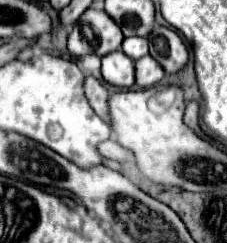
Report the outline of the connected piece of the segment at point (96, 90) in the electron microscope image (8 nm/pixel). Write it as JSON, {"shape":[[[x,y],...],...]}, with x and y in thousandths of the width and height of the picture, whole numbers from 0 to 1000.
{"shape":[[[388,309],[388,317],[370,325],[370,383],[379,383],[379,407],[388,407],[396,440],[405,440],[458,498],[476,498],[476,432],[467,432],[467,416],[476,416],[476,366],[467,366],[423,317]]]}

